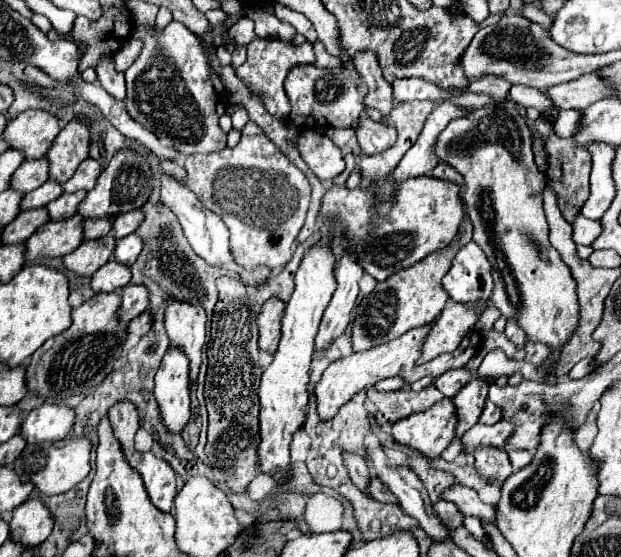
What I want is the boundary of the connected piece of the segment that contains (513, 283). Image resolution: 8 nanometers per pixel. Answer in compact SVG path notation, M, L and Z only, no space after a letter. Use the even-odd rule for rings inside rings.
M510 101L510 103L492 103L484 109L478 109L478 111L470 111L468 115L464 117L458 117L458 119L452 119L448 123L448 127L440 133L440 137L436 139L436 157L440 163L446 163L450 167L454 167L466 181L466 195L464 195L464 201L466 201L466 211L468 211L468 217L474 225L474 237L472 241L478 243L488 261L492 263L492 275L494 275L494 281L496 281L496 287L494 287L494 293L492 293L492 301L494 305L502 311L502 315L506 319L516 319L520 323L520 327L526 331L526 335L534 341L542 341L546 343L552 351L560 351L562 345L568 341L568 337L574 333L576 329L576 323L578 323L578 297L576 297L576 281L572 279L570 271L568 271L568 265L562 261L560 253L550 245L548 241L548 221L546 221L546 213L544 213L544 207L542 207L542 189L546 187L546 179L544 175L538 171L536 163L534 163L534 155L532 155L532 135L530 135L530 129L526 127L524 119L518 115L516 111L516 105Z

